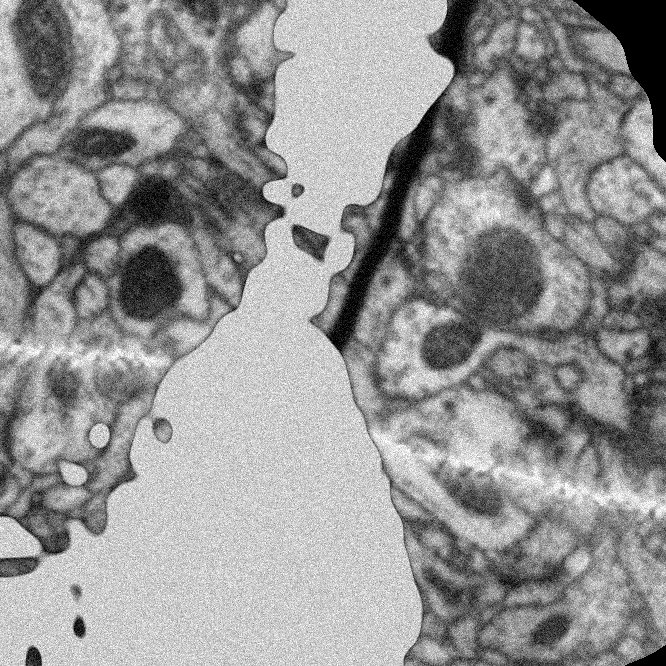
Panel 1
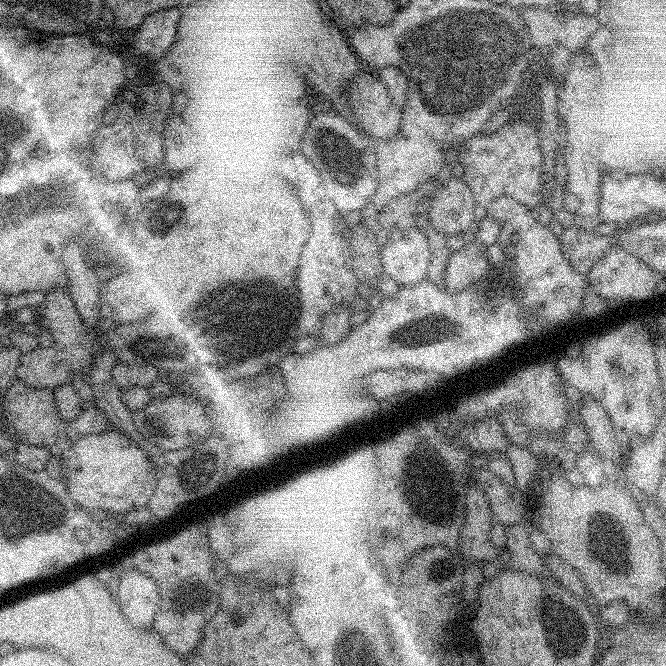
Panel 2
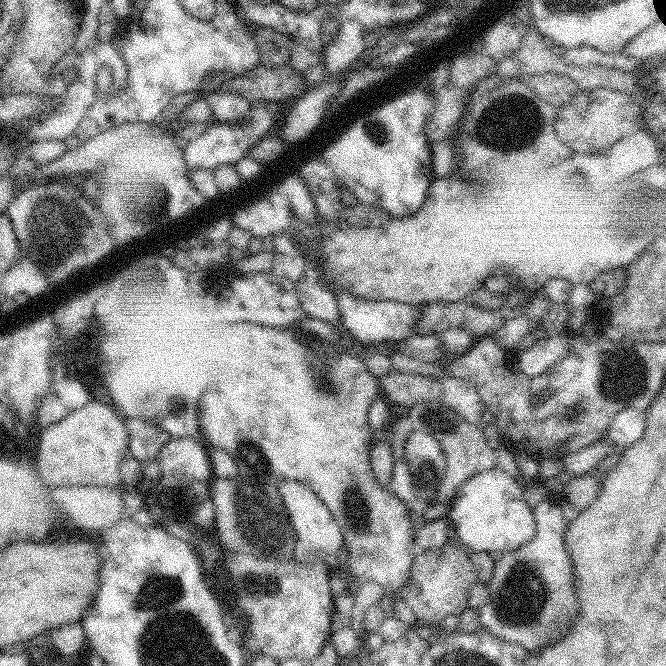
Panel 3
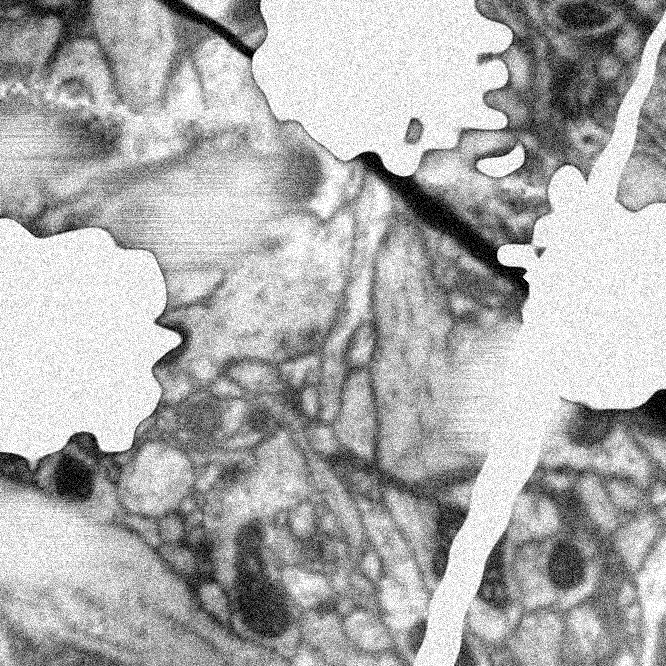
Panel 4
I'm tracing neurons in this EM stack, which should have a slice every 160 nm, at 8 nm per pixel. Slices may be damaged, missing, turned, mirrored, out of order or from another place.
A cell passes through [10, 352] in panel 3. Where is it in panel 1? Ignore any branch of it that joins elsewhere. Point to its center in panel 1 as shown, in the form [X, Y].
[96, 43]

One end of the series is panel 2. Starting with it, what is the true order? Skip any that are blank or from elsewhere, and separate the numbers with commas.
2, 3, 4, 1

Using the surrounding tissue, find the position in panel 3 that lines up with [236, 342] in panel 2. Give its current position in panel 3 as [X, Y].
[344, 379]

